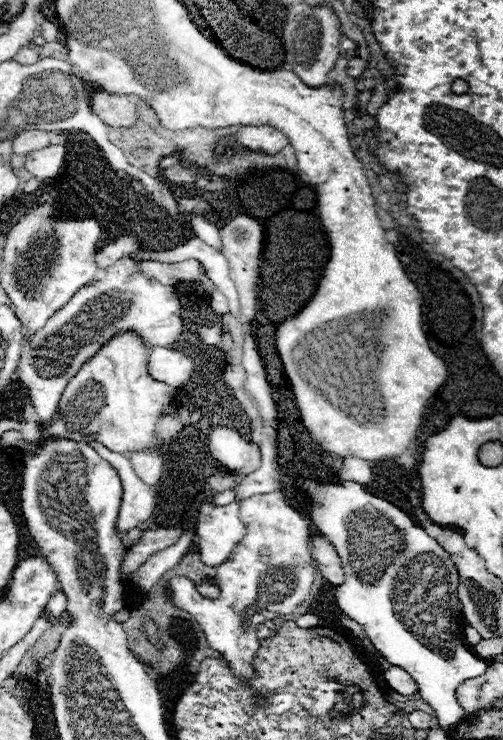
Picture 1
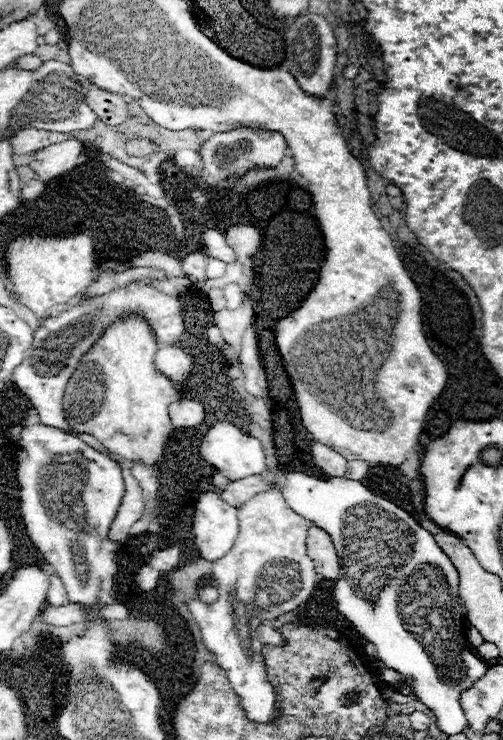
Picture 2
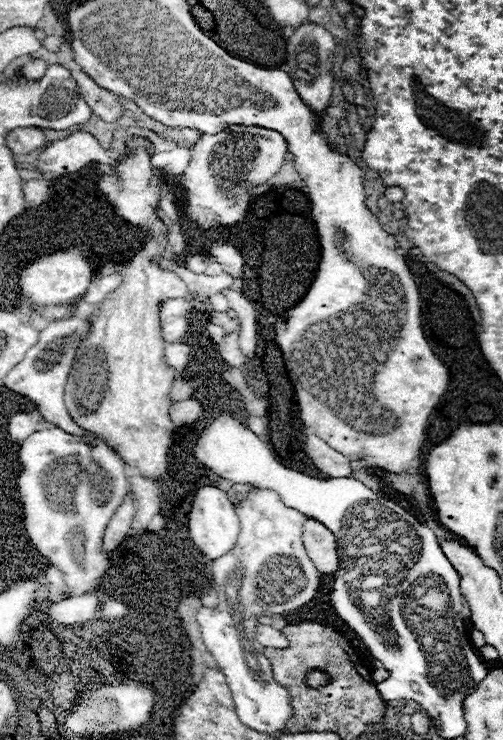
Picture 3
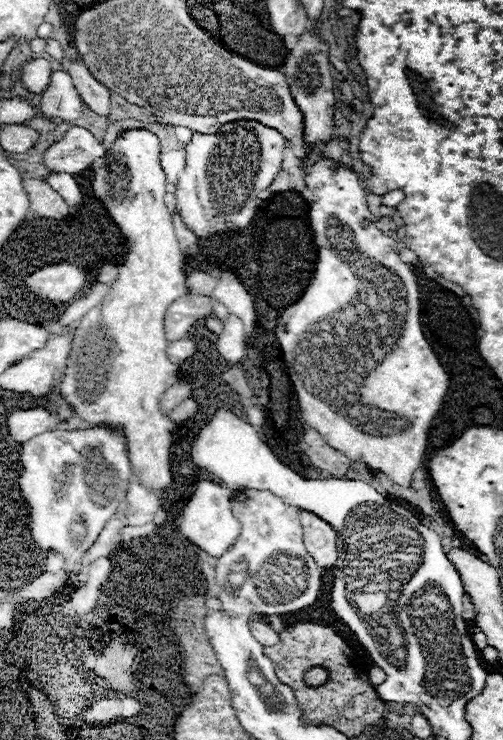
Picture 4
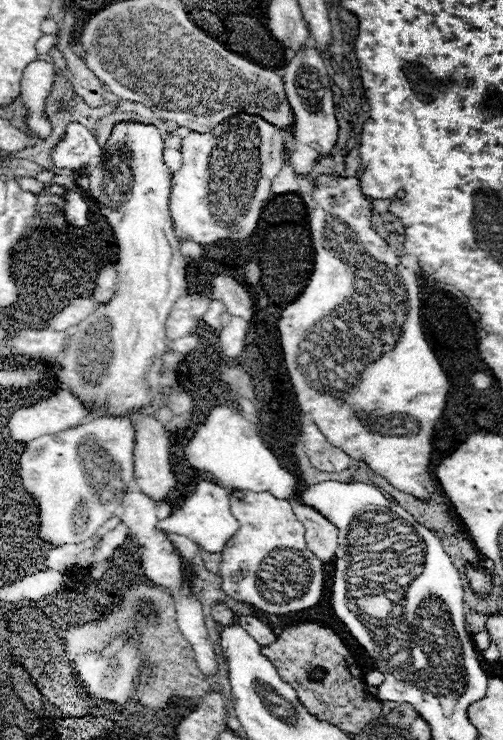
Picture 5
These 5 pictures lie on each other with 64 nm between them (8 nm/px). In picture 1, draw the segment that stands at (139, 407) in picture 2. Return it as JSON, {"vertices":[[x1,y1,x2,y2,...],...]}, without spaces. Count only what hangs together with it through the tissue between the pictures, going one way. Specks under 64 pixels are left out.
{"vertices":[[122,332,110,338,94,358,86,360,78,374,68,382,60,406,58,406,58,416,54,424,44,424,46,434,52,436,64,436,72,438,76,442,88,442,96,440,110,448,112,452,124,454,124,452,140,452,140,450,154,450,158,446,158,440,154,436,156,432,156,422,162,418,162,408,174,400,176,388,166,386,164,382,158,382,150,378,148,372,148,356,150,356,150,346,144,344,144,340,136,332]]}

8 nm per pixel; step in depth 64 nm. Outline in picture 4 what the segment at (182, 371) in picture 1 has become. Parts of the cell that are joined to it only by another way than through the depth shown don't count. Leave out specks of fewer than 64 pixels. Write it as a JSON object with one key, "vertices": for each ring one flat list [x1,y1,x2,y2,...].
{"vertices":[[176,340,168,344,168,360,174,364,182,364,186,358,190,358,190,354,194,354,196,344,192,340]]}

